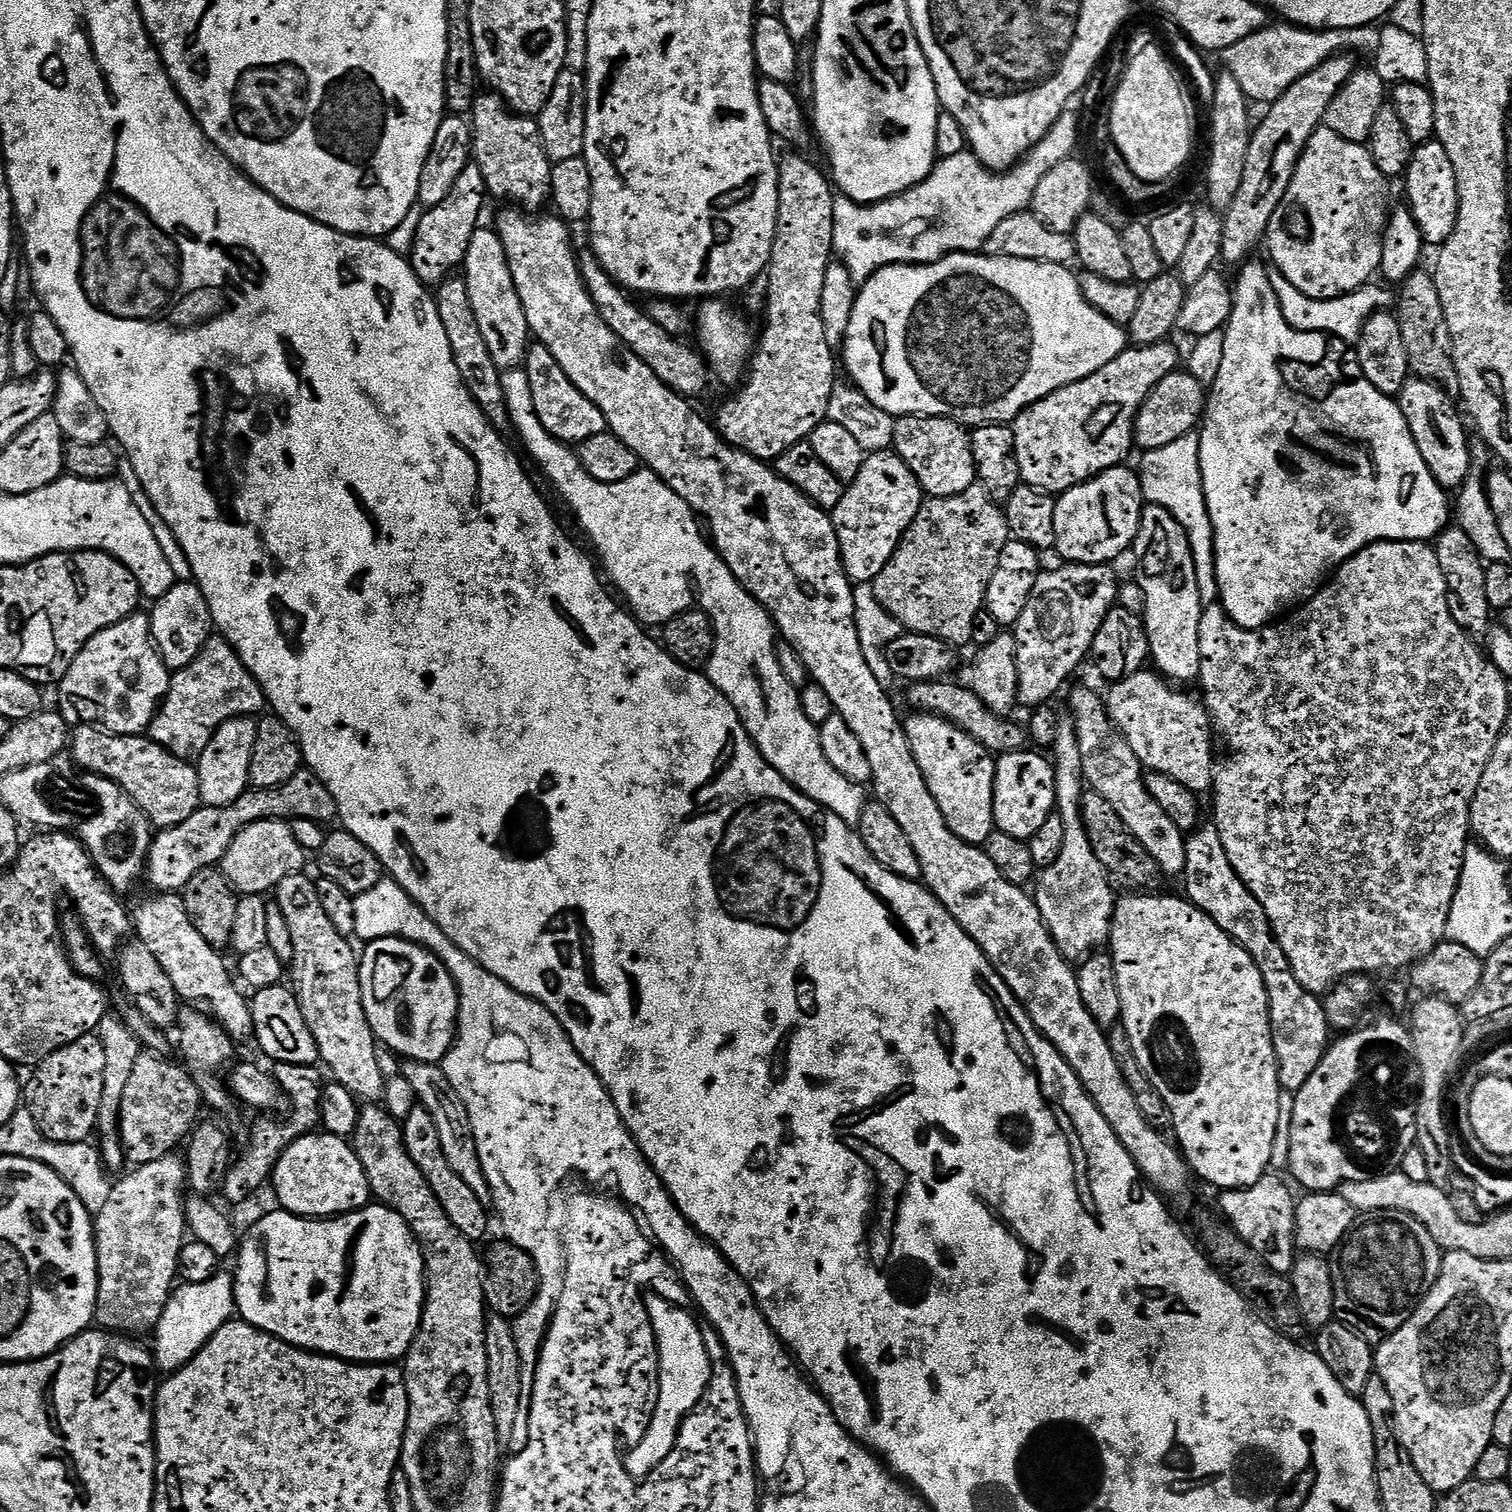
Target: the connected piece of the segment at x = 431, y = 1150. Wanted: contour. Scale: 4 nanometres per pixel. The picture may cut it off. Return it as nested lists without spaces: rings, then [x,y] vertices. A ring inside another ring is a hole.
[[[417,1106],[403,1120],[402,1127],[406,1150],[410,1158],[414,1158],[414,1166],[418,1166],[418,1170],[422,1170],[422,1178],[430,1182],[430,1190],[434,1190],[438,1202],[442,1202],[442,1210],[446,1210],[450,1222],[458,1226],[458,1230],[467,1240],[480,1242],[488,1232],[488,1212],[484,1209],[485,1201],[480,1200],[478,1194],[474,1194],[474,1190],[470,1190],[470,1186],[466,1186],[466,1182],[462,1182],[458,1174],[454,1174],[454,1170],[450,1170],[450,1162],[446,1162],[446,1154],[442,1154],[442,1142],[438,1138],[438,1126],[434,1126],[434,1118],[430,1118],[425,1108]]]

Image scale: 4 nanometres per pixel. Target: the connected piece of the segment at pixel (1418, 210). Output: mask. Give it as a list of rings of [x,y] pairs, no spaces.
[[[1433,138],[1413,151],[1412,161],[1406,173],[1407,180],[1406,204],[1420,228],[1423,243],[1428,246],[1430,244],[1442,246],[1456,233],[1456,219],[1460,214],[1460,195],[1454,162],[1450,162],[1450,154],[1446,154],[1439,140]]]

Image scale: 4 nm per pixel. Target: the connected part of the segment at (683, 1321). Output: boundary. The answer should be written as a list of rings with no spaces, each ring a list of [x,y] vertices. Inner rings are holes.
[[[645,1295],[644,1304],[652,1321],[652,1328],[656,1332],[657,1350],[660,1352],[659,1398],[655,1414],[649,1429],[640,1443],[633,1445],[623,1457],[624,1469],[628,1471],[637,1482],[643,1481],[645,1476],[652,1473],[660,1463],[667,1460],[670,1450],[676,1446],[676,1438],[680,1433],[680,1423],[689,1412],[697,1407],[704,1392],[708,1389],[708,1379],[712,1377],[712,1359],[706,1354],[706,1346],[702,1342],[701,1325],[696,1325],[696,1320],[689,1309],[676,1308],[662,1297]]]

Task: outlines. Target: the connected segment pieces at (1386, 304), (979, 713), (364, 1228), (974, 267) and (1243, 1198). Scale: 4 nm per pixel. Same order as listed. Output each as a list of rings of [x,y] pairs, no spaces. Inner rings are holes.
[[[1269,271],[1268,277],[1274,286],[1274,294],[1278,294],[1282,314],[1290,326],[1294,326],[1300,332],[1322,332],[1325,336],[1342,340],[1349,346],[1355,345],[1359,341],[1364,323],[1374,313],[1391,309],[1394,304],[1393,293],[1391,296],[1386,289],[1379,288],[1376,282],[1369,282],[1358,291],[1348,292],[1345,296],[1339,296],[1333,300],[1315,300],[1302,294],[1302,290],[1298,290],[1298,286],[1290,283],[1281,272]]]
[[[916,682],[911,685],[908,692],[908,700],[913,704],[913,709],[929,712],[931,716],[941,716],[943,720],[949,720],[954,726],[958,726],[966,734],[970,734],[984,748],[993,754],[1005,752],[1019,752],[1025,747],[1026,732],[1023,727],[1011,724],[1011,719],[997,716],[991,712],[978,698],[978,694],[972,692],[971,687],[960,684],[948,684],[952,682]]]
[[[379,1202],[369,1203],[368,1207],[360,1208],[356,1212],[348,1212],[345,1216],[335,1218],[309,1218],[295,1216],[293,1212],[275,1210],[269,1216],[264,1216],[257,1222],[256,1228],[243,1233],[238,1244],[240,1265],[234,1271],[236,1285],[236,1312],[239,1319],[252,1324],[258,1330],[268,1332],[279,1340],[285,1340],[295,1348],[302,1348],[309,1352],[318,1352],[325,1356],[336,1356],[339,1360],[347,1360],[358,1364],[386,1364],[403,1361],[416,1341],[416,1333],[420,1331],[420,1321],[424,1317],[424,1303],[426,1301],[426,1269],[424,1254],[420,1251],[420,1244],[410,1226],[394,1210],[385,1208]]]
[[[952,252],[948,256],[943,256],[938,262],[933,264],[891,264],[871,276],[868,281],[857,291],[856,305],[852,311],[850,318],[850,326],[844,335],[844,343],[842,345],[842,368],[848,371],[847,379],[860,390],[874,404],[880,407],[892,417],[899,418],[901,416],[944,416],[948,420],[957,420],[959,424],[965,426],[983,426],[986,424],[1002,424],[1007,425],[1016,419],[1019,412],[1037,404],[1042,398],[1046,398],[1052,392],[1056,392],[1059,388],[1070,386],[1074,382],[1078,382],[1082,378],[1086,378],[1090,374],[1094,374],[1098,370],[1102,370],[1102,366],[1106,366],[1106,362],[1114,362],[1114,358],[1118,358],[1123,354],[1124,349],[1129,347],[1129,333],[1125,331],[1121,325],[1114,323],[1110,318],[1106,318],[1098,310],[1094,310],[1094,306],[1090,306],[1086,302],[1086,298],[1080,289],[1080,281],[1077,273],[1071,267],[1063,264],[1047,264],[1046,262],[1038,262],[1037,260],[1023,260],[1022,258],[1010,258],[1009,256],[990,256],[987,254],[977,254],[975,252]]]
[[[1266,1174],[1254,1186],[1231,1189],[1232,1205],[1228,1208],[1227,1223],[1254,1249],[1275,1272],[1291,1269],[1297,1255],[1296,1200],[1276,1174]]]

